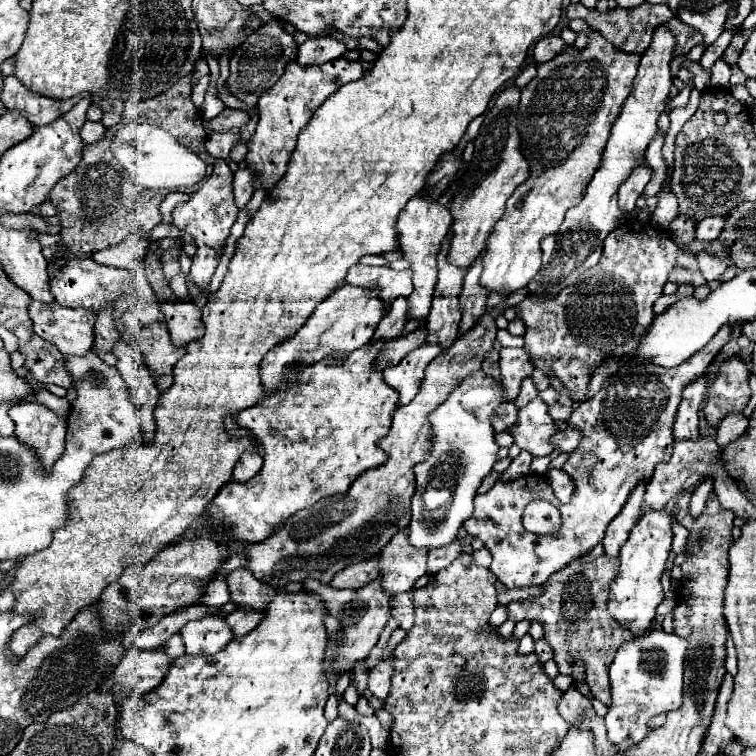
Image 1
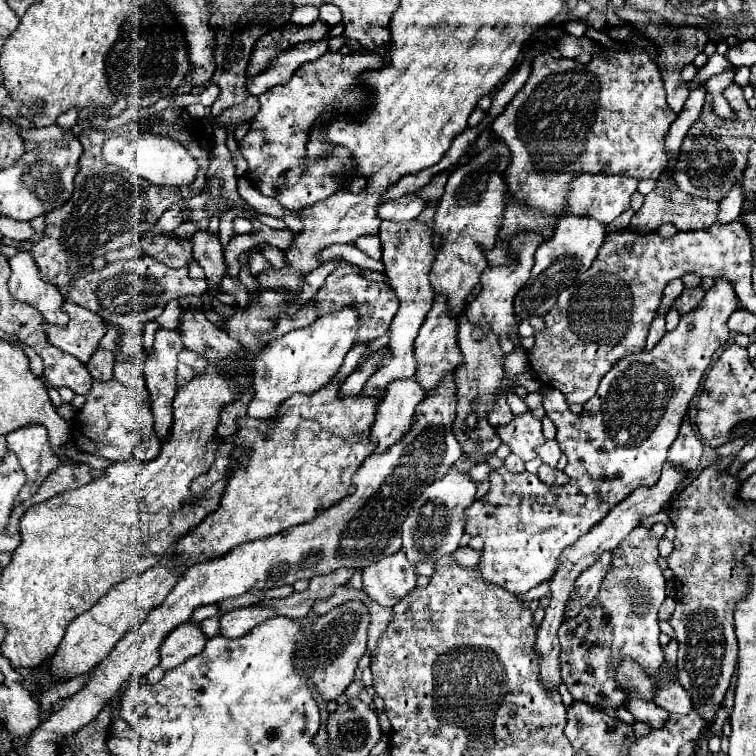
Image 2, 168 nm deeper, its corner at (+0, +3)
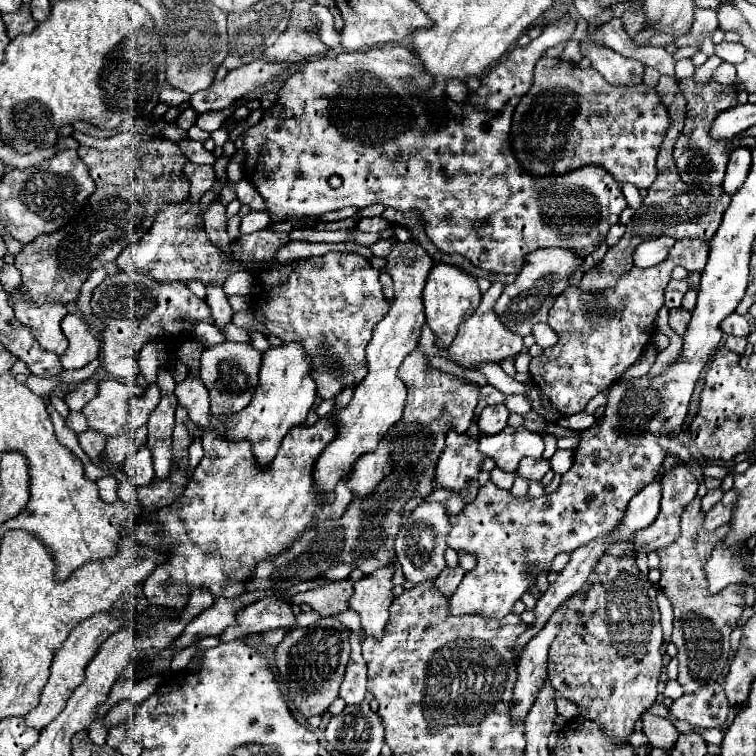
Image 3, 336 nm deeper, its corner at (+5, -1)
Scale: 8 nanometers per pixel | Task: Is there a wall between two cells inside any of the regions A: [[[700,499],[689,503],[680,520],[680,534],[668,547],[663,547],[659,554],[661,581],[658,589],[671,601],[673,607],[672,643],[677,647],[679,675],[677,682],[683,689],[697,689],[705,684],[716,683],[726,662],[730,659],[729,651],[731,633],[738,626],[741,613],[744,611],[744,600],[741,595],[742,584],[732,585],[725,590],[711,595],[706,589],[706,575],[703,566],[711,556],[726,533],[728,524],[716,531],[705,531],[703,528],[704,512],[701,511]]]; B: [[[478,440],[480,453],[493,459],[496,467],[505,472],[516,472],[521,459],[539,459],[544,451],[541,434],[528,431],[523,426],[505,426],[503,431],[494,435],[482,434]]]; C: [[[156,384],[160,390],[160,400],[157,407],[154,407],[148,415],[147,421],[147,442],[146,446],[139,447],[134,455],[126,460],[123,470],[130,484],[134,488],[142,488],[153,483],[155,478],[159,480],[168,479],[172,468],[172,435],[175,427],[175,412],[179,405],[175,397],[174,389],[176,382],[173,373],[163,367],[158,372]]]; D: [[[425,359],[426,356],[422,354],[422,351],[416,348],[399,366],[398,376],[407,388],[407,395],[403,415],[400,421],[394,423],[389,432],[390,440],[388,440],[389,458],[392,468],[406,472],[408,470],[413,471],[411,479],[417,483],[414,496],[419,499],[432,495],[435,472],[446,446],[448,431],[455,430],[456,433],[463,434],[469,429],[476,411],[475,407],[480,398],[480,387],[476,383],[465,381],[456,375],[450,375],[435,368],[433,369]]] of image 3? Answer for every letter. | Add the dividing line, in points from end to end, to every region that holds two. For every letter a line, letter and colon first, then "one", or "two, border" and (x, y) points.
A: one
B: one
C: two, border (146, 446), (150, 452), (152, 469), (156, 477)
D: one

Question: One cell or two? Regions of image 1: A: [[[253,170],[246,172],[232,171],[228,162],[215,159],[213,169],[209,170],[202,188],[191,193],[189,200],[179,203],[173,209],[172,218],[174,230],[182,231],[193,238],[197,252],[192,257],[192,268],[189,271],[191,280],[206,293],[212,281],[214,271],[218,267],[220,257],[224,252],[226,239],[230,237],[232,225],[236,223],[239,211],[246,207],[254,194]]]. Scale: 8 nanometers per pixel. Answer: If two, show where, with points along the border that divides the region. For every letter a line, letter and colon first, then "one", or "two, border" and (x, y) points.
A: two, border (233, 172), (233, 202), (239, 210)

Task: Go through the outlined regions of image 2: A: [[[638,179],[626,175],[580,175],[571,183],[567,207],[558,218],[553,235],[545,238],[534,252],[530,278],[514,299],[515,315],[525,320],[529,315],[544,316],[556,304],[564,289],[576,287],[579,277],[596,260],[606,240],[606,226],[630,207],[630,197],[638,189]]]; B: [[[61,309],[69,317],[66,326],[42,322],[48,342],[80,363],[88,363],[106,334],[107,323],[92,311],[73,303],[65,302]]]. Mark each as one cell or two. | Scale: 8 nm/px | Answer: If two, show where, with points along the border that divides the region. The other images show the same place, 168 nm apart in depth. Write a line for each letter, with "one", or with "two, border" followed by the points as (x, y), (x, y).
A: two, border (562, 215), (565, 212), (585, 214), (606, 225)
B: one

